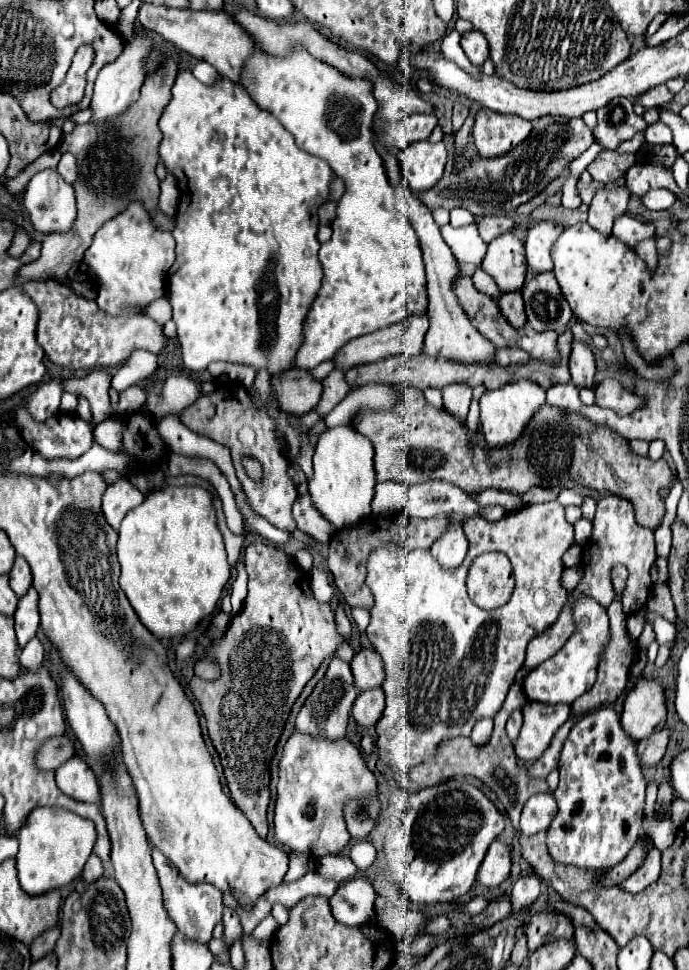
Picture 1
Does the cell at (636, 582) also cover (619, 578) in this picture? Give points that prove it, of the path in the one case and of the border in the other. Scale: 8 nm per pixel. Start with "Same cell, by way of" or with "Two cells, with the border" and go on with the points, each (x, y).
Two cells, with the border (607, 608), (616, 599), (617, 595), (613, 587), (611, 571), (616, 565), (622, 565), (629, 571), (625, 589), (621, 593), (623, 611), (628, 616)

